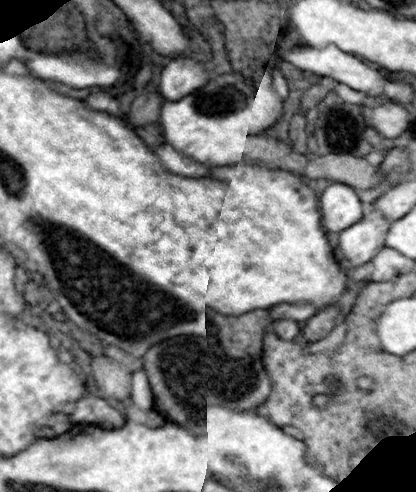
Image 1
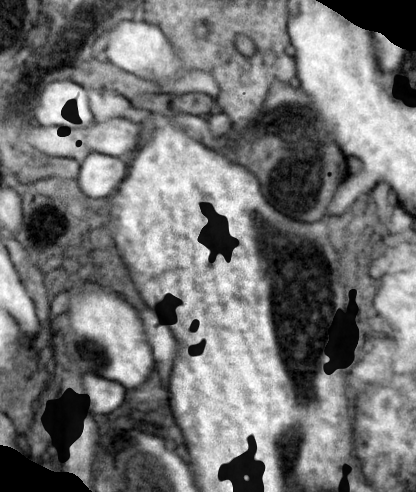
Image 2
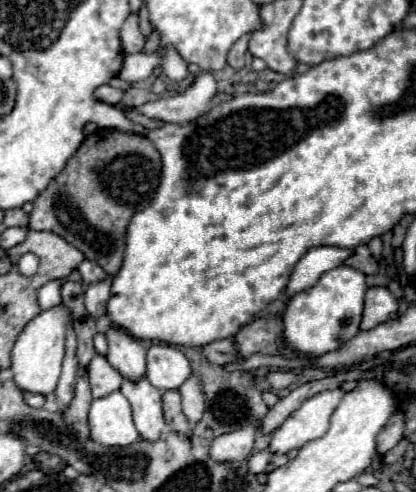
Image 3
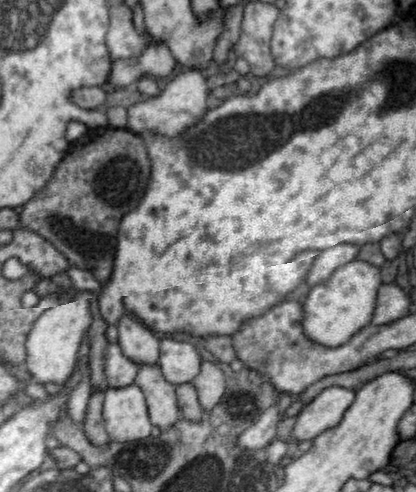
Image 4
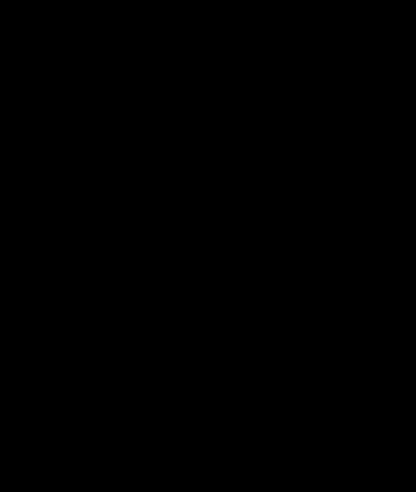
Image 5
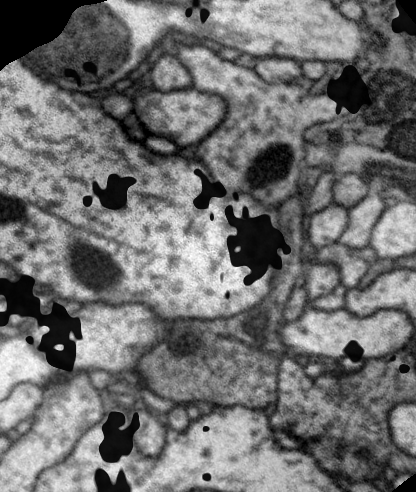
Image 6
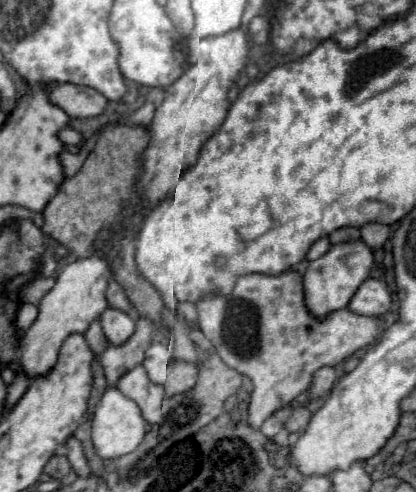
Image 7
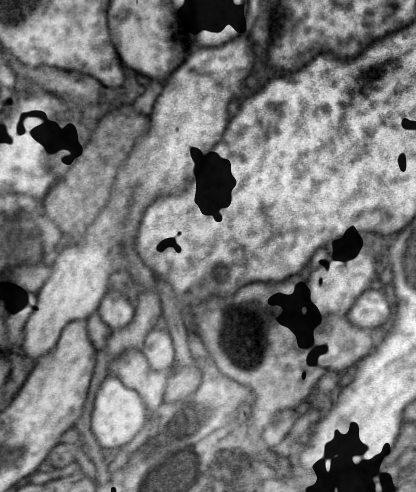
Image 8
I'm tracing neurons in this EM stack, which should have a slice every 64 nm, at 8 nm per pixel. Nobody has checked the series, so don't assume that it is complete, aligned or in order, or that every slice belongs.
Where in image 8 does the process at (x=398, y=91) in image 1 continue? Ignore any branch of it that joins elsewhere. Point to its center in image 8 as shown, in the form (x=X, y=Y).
(x=279, y=427)

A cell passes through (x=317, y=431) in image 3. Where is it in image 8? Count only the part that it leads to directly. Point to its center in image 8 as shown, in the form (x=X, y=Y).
(x=329, y=382)

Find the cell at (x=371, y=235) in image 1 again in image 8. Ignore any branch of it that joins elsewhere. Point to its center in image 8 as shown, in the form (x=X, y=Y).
(x=116, y=311)

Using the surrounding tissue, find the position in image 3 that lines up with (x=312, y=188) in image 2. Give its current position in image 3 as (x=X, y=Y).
(x=124, y=162)

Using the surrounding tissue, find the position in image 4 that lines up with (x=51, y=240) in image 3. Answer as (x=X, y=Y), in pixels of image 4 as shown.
(x=37, y=244)

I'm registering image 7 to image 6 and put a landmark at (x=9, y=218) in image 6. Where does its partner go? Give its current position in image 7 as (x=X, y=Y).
(x=341, y=84)

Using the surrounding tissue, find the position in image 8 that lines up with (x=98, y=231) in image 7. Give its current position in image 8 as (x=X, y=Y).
(x=98, y=220)

